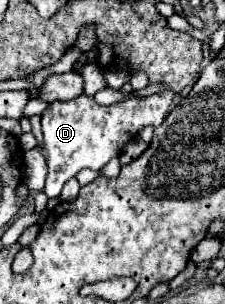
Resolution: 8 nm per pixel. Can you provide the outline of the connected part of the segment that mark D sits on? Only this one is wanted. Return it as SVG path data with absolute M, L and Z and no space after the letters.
M162 93L152 97L128 97L122 103L102 107L94 97L80 95L70 101L54 101L42 113L44 145L40 147L48 163L48 179L44 193L52 199L58 197L64 183L76 177L82 169L100 171L112 157L116 157L126 143L138 137L146 125L158 127L170 111L170 103L176 93Z

